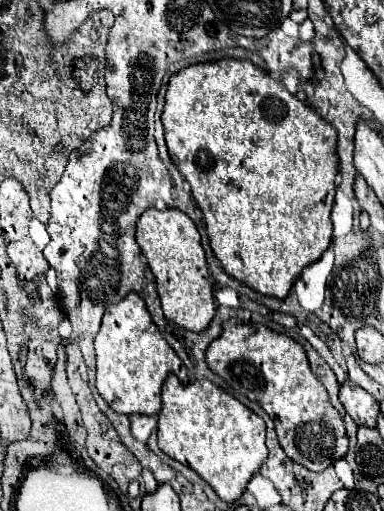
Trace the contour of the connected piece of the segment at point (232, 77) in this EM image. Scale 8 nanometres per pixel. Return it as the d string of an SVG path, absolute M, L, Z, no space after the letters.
M249 60L193 64L173 74L161 120L169 156L191 184L191 194L207 224L211 248L223 270L265 296L285 298L301 270L319 260L331 244L329 214L337 174L337 132L333 132L333 126Z

